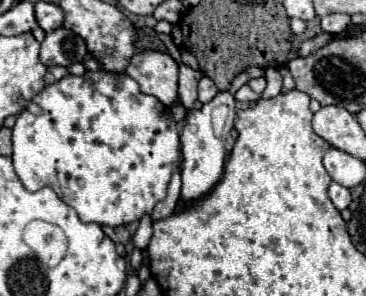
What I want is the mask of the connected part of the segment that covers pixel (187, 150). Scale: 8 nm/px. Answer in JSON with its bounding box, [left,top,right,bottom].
[180,93,234,201]

